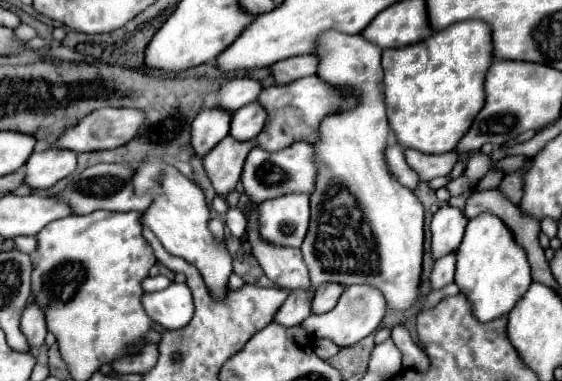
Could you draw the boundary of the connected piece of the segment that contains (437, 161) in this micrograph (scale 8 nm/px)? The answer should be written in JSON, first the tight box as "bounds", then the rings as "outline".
{"bounds":[404,150,458,182],"outline":[[[406,150],[404,154],[406,154],[408,166],[412,170],[416,170],[420,174],[420,180],[424,180],[424,182],[450,174],[456,160],[458,160],[458,154],[454,150],[446,152],[442,156],[428,156],[428,154],[422,154],[416,150]]]}

